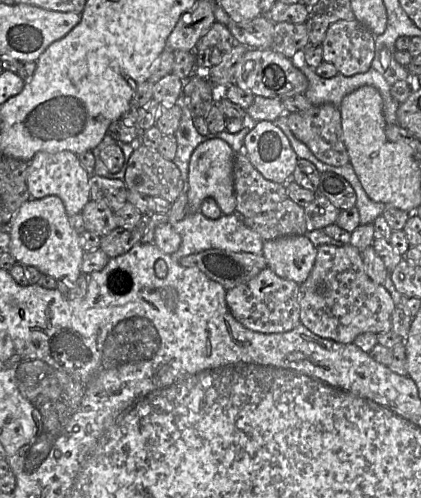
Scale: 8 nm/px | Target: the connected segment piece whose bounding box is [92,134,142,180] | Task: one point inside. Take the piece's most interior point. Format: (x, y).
(111, 156)

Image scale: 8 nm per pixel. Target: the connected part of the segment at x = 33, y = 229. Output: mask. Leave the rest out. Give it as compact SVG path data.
M55 195L41 199L29 199L15 214L9 225L9 252L16 262L22 266L33 266L42 274L51 276L57 281L74 283L81 275L81 264L85 251L81 246L81 236L73 229L66 213L64 203Z

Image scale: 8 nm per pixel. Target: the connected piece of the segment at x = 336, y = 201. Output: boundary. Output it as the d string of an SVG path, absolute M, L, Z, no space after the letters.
M333 172L321 173L318 192L315 193L315 197L316 195L325 197L340 211L353 208L356 204L356 194L352 186L345 178Z

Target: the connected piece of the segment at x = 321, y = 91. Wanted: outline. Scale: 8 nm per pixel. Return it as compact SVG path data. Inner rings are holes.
M298 51L291 60L294 66L306 76L308 87L304 95L314 106L329 103L339 108L341 101L349 93L362 86L373 86L382 97L386 123L398 124L397 109L400 104L392 96L391 85L374 68L371 67L367 72L351 77L338 73L332 78L324 79L316 73L315 69L306 64L303 51Z

